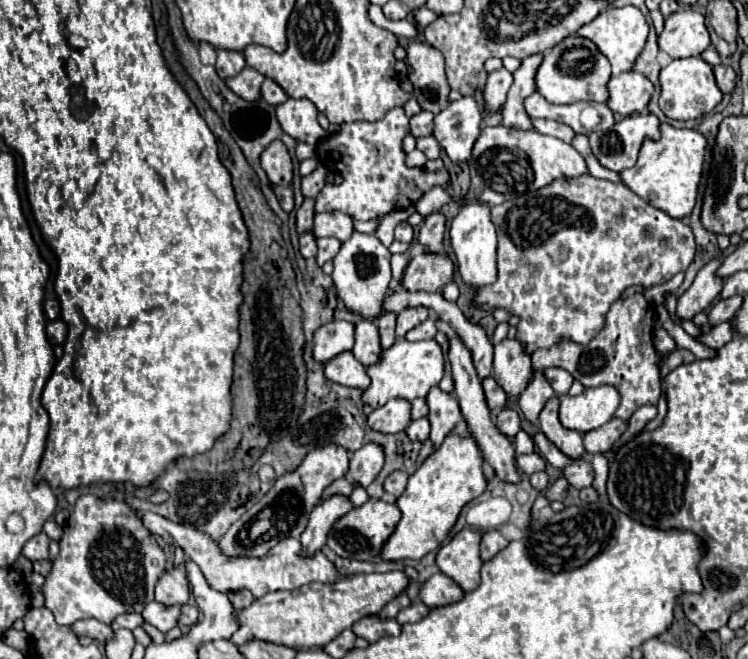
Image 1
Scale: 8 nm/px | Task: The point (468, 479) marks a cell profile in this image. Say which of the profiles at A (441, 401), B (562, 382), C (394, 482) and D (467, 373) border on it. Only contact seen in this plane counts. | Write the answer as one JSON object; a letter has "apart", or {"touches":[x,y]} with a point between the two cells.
{"A":{"touches":[442,442]},"B":"apart","C":{"touches":[404,488]},"D":{"touches":[477,442]}}

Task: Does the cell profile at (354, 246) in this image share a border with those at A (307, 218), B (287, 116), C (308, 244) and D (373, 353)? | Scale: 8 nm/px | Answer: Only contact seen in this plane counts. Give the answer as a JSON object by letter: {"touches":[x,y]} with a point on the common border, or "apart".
{"A":"apart","B":"apart","C":"apart","D":{"touches":[369,318]}}

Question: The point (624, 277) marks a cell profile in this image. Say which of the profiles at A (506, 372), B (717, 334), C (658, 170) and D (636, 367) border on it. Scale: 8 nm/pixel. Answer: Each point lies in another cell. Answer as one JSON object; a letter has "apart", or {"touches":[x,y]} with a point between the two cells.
{"A":{"touches":[524,345]},"B":"apart","C":{"touches":[652,204]},"D":{"touches":[574,340]}}

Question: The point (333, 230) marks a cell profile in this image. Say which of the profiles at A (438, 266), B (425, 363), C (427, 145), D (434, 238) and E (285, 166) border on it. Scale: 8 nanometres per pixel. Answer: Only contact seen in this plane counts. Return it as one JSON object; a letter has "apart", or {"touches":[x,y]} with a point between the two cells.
{"A":"apart","B":"apart","C":"apart","D":"apart","E":"apart"}

